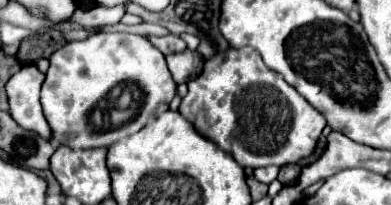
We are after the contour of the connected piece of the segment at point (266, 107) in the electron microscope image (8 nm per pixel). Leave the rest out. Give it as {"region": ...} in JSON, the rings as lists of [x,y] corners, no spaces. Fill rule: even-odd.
{"region":[[[228,48],[216,58],[204,62],[200,76],[188,82],[188,94],[182,98],[180,114],[210,142],[228,152],[242,168],[260,168],[260,166],[286,166],[296,164],[298,160],[310,156],[316,148],[318,136],[322,134],[326,120],[316,112],[278,72],[270,70],[260,54],[252,48]]]}

